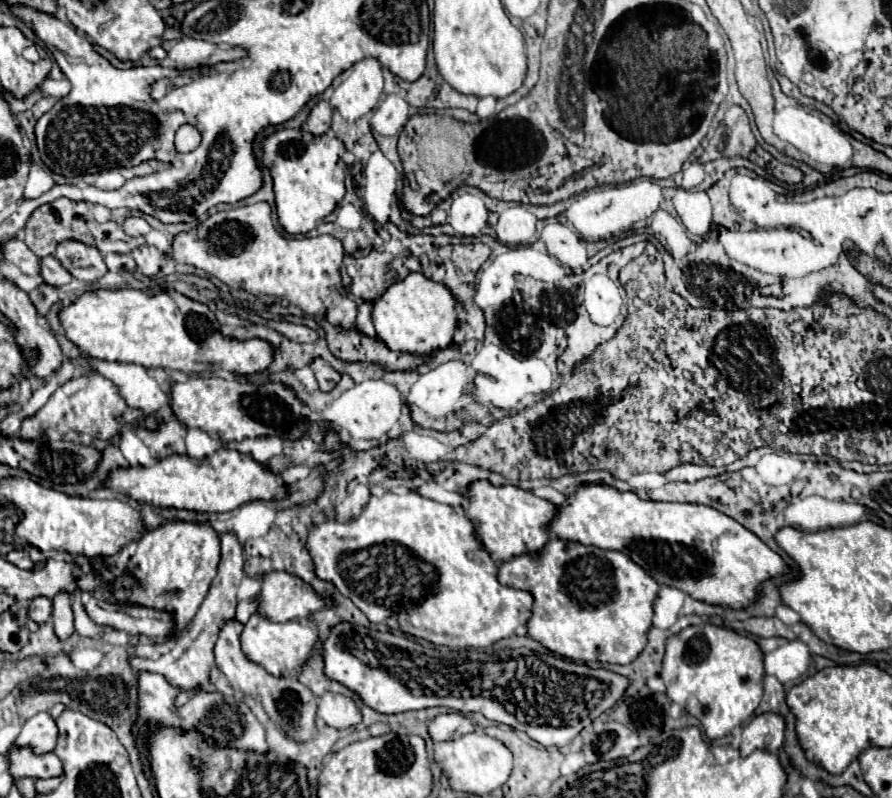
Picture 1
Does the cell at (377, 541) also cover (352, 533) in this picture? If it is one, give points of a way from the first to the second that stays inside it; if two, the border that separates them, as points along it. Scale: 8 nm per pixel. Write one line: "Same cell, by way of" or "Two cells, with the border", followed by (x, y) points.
Same cell, by way of (368, 533)

